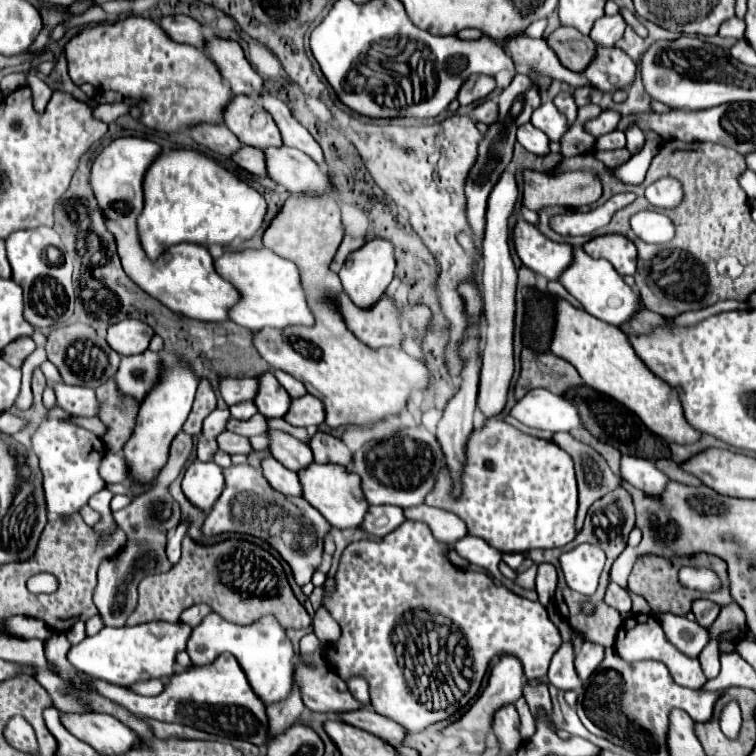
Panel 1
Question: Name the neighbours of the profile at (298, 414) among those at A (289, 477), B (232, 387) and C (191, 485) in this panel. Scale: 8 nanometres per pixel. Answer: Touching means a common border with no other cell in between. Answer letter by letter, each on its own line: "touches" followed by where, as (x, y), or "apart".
A: apart
B: apart
C: apart

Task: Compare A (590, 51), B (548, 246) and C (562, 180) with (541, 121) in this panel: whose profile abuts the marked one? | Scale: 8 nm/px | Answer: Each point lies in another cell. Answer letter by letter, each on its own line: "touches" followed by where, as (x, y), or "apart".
A: apart
B: apart
C: apart

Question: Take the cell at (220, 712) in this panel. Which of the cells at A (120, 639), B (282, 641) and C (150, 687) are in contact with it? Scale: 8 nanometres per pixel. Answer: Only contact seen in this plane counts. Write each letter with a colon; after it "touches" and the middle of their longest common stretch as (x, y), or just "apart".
A: touches (109, 683)
B: touches (243, 670)
C: touches (148, 694)

